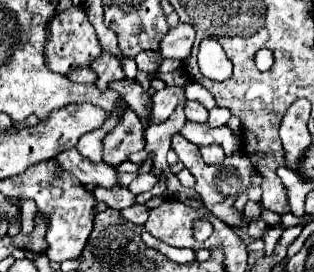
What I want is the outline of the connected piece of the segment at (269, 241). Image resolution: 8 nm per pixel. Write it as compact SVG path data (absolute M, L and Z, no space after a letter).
M279 221L277 225L267 225L267 229L265 229L265 233L261 235L261 239L263 239L263 243L265 243L265 255L271 255L271 251L275 249L275 245L277 245L277 241L279 241L279 237L281 237L281 233L283 233L283 229L285 229L285 225Z

